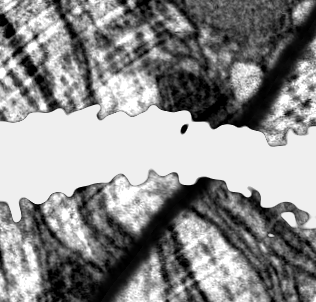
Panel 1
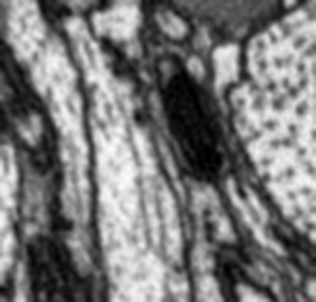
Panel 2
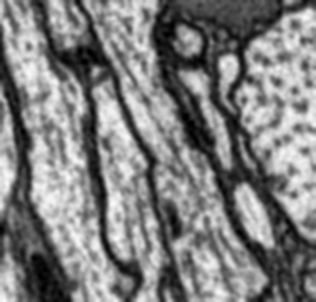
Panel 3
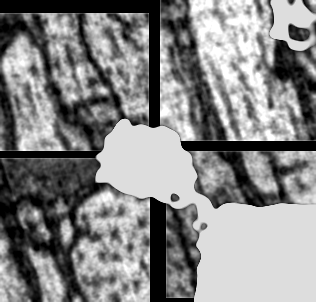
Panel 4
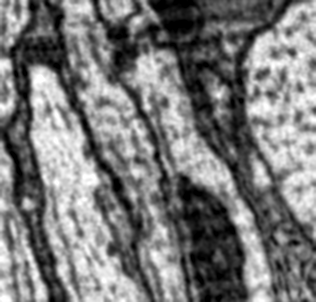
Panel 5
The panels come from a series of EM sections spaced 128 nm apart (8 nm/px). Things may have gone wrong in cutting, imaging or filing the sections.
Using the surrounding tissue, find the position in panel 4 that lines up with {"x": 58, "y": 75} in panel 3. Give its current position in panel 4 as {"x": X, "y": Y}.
{"x": 49, "y": 87}

